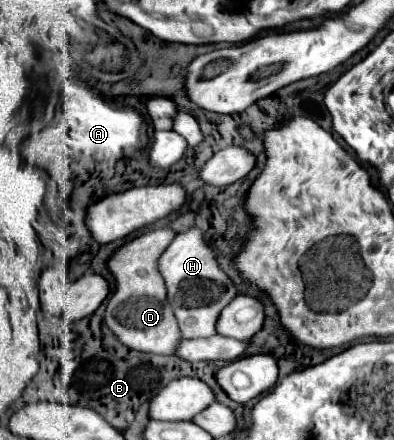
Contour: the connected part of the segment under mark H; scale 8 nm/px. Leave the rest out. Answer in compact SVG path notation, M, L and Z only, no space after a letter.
M192 227L186 233L178 233L176 239L158 259L158 269L166 281L168 301L174 307L174 315L186 339L216 335L216 319L220 311L238 295L232 279L220 269L216 251L200 237L200 229Z

